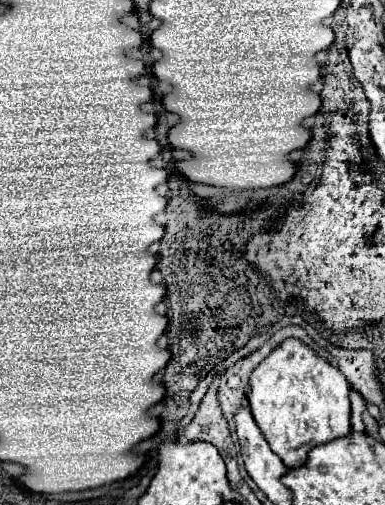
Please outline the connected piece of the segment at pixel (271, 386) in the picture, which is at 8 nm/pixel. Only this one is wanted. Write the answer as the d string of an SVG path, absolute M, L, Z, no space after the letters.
M287 338L271 350L251 372L249 386L251 414L271 450L289 468L303 464L309 448L345 436L351 430L347 378L299 338Z

